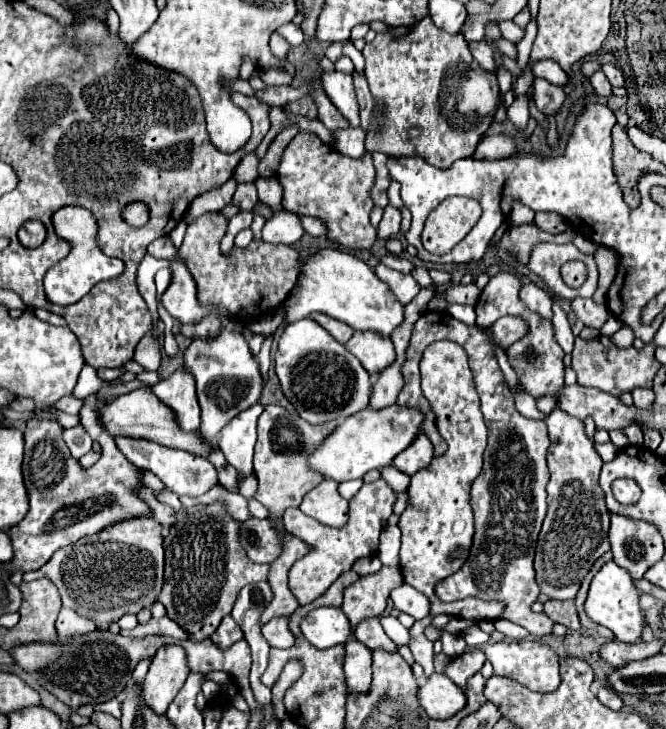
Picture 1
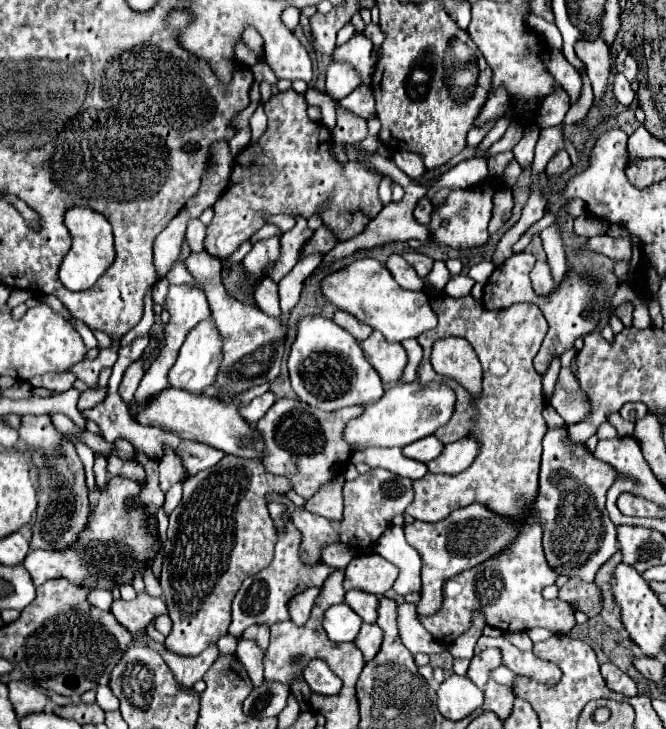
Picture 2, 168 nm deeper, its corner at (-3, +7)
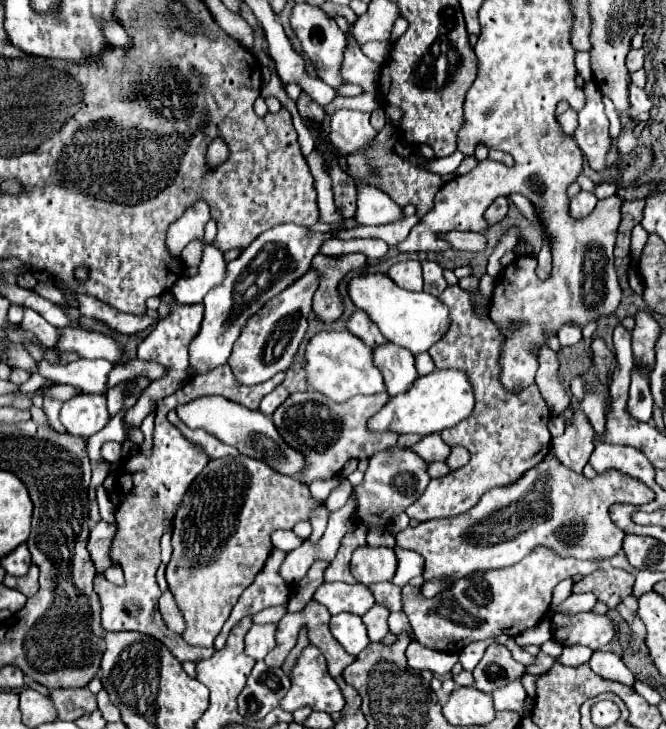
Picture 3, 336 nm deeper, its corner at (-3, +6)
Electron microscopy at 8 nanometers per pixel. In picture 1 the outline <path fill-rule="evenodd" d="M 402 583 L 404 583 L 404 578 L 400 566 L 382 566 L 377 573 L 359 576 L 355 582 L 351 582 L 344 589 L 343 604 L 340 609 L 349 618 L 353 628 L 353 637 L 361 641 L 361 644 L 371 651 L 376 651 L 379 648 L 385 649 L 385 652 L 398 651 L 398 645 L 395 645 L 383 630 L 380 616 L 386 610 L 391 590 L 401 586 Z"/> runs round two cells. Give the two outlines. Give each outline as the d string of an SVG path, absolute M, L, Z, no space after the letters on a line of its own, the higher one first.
M382 566L377 573L359 576L344 589L340 609L356 628L366 617L382 616L391 590L404 583L400 566Z
M380 616L366 617L353 629L353 637L361 641L371 651L385 649L385 652L398 651L380 623Z

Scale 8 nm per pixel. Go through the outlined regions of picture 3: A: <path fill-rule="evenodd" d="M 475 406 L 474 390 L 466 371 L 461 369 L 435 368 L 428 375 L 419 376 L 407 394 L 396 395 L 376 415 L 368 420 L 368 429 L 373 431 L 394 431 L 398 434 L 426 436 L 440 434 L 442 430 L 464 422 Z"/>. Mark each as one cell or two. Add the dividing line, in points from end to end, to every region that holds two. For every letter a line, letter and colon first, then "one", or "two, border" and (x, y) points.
A: one

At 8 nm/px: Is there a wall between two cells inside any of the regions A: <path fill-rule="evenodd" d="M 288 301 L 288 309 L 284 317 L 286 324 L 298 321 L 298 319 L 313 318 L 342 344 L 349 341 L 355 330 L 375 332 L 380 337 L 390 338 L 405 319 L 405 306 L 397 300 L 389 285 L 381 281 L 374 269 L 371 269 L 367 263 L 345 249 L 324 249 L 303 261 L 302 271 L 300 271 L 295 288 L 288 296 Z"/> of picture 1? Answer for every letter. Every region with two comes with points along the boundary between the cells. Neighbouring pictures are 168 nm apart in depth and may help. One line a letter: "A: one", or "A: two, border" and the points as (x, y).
A: two, border (309, 316), (313, 312), (320, 312), (337, 318), (354, 330)

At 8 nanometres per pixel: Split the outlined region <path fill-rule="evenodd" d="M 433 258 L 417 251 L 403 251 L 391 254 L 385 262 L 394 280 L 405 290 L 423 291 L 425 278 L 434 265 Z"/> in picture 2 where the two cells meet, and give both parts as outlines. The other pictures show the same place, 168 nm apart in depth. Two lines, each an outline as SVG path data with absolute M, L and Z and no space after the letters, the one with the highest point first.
M403 251L400 255L404 258L405 262L408 262L408 264L416 270L418 277L425 281L428 272L430 272L434 265L435 261L433 258L420 254L420 252L417 251Z
M391 254L385 262L386 268L394 276L394 280L405 290L423 291L425 283L418 277L416 270L400 254Z

